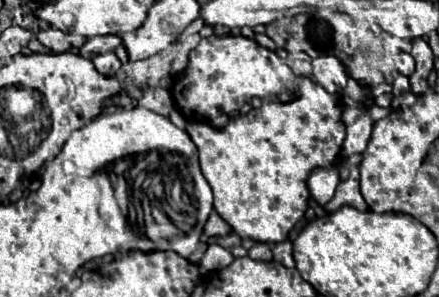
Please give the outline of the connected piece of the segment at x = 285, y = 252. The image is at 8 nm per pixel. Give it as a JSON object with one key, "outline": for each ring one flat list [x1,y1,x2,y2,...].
{"outline":[[281,241,281,243,275,243,275,245,269,245,271,247,271,253,273,253,273,259,285,267,295,267,295,261,293,261,293,247,289,241]]}

